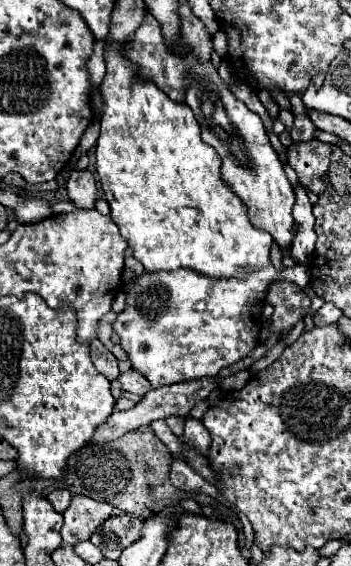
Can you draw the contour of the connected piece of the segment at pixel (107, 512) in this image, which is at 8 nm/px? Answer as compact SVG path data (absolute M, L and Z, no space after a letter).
M74 495L70 507L62 513L64 527L62 539L66 545L76 545L92 535L92 531L114 513L114 507L102 501L94 501L84 495Z

